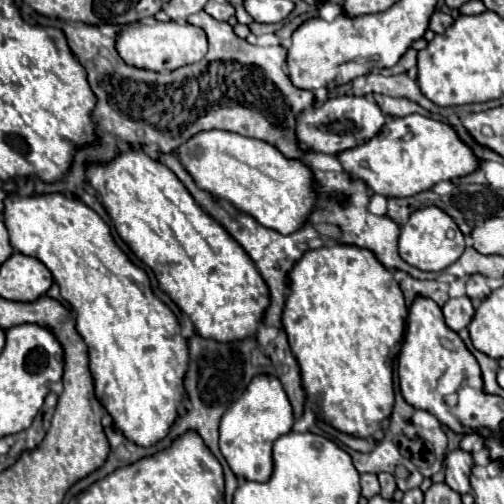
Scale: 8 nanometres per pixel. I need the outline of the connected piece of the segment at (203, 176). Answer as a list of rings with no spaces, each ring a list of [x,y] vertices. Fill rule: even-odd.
[[[211,129],[189,137],[175,149],[175,153],[199,189],[283,235],[301,229],[317,205],[315,177],[311,169],[299,159],[285,157],[267,141]]]

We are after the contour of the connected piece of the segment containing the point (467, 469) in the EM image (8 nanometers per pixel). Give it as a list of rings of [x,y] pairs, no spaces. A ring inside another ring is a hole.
[[[455,449],[453,453],[449,453],[449,455],[445,457],[443,465],[445,465],[445,475],[447,475],[447,477],[445,477],[445,483],[447,483],[453,491],[457,491],[457,493],[461,493],[461,495],[471,493],[469,475],[471,475],[471,469],[473,469],[473,465],[475,465],[473,457],[471,457],[469,453],[461,451],[461,449]]]

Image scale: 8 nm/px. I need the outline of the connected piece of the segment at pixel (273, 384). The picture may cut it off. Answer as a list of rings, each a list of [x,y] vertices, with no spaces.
[[[259,375],[251,381],[251,385],[243,391],[241,399],[227,409],[219,423],[219,451],[225,457],[227,465],[235,473],[235,477],[243,477],[247,481],[269,481],[273,473],[273,441],[281,435],[289,433],[293,427],[293,411],[291,403],[279,379],[269,375]]]

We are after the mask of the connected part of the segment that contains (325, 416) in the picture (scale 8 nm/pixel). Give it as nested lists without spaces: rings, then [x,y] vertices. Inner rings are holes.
[[[323,245],[319,249],[309,249],[291,269],[289,273],[289,295],[287,295],[287,303],[285,303],[285,311],[283,311],[283,327],[287,331],[289,337],[289,345],[291,351],[299,363],[299,373],[301,373],[301,385],[307,393],[307,399],[315,405],[317,415],[331,425],[333,429],[353,435],[353,437],[361,437],[361,439],[369,439],[375,435],[375,431],[381,429],[381,423],[385,419],[391,417],[393,411],[393,403],[395,403],[395,395],[393,395],[393,359],[397,357],[399,349],[393,349],[405,333],[405,319],[407,319],[407,307],[405,307],[405,299],[403,293],[399,289],[399,283],[393,279],[393,275],[377,261],[377,257],[361,247],[355,245]]]

